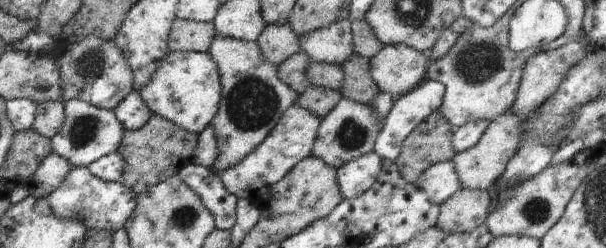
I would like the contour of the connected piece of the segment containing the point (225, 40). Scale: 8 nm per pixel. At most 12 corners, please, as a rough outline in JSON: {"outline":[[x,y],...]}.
{"outline":[[216,35],[210,169],[238,164],[298,93],[257,42]]}

